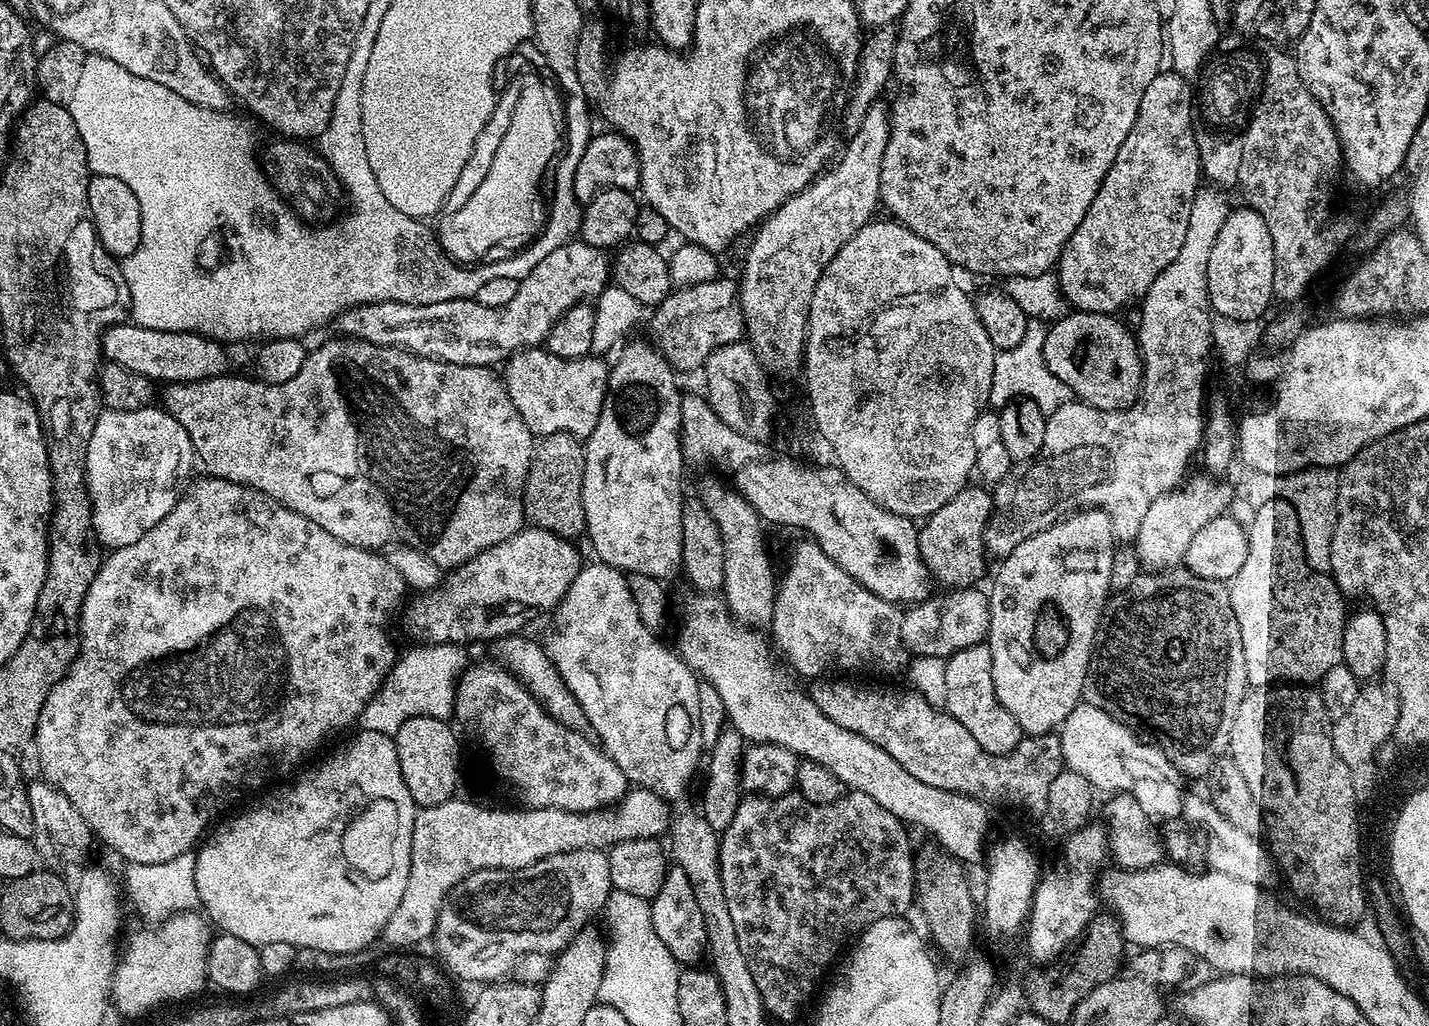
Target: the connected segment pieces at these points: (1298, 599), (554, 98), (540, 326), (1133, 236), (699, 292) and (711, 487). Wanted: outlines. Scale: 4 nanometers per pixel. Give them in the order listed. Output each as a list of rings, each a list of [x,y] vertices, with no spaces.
[[[1276,494],[1271,497],[1276,503],[1276,672],[1271,679],[1276,682],[1283,680],[1316,680],[1319,681],[1327,672],[1329,672],[1335,664],[1344,660],[1344,625],[1346,623],[1346,615],[1344,616],[1344,599],[1345,593],[1336,585],[1335,579],[1327,571],[1315,572],[1308,565],[1309,557],[1304,553],[1302,543],[1302,516],[1290,501],[1286,500],[1283,495]]]
[[[534,80],[522,93],[519,107],[509,113],[510,120],[490,162],[490,166],[469,196],[468,200],[453,214],[452,218],[440,229],[439,242],[449,257],[463,264],[488,253],[502,244],[515,249],[531,239],[543,225],[546,206],[542,204],[540,186],[549,166],[555,161],[564,142],[566,121],[564,119],[564,102],[559,91],[551,84]]]
[[[571,240],[567,244],[558,247],[553,253],[548,254],[546,258],[542,260],[530,272],[530,274],[520,281],[520,286],[517,294],[514,296],[514,300],[508,302],[506,306],[492,308],[484,307],[478,303],[474,298],[466,299],[452,299],[446,302],[440,303],[430,303],[430,304],[406,304],[406,303],[378,303],[378,304],[363,304],[357,308],[349,309],[347,312],[343,313],[340,318],[340,323],[342,322],[343,332],[347,337],[360,339],[368,341],[374,345],[382,345],[384,347],[394,347],[402,348],[404,351],[413,352],[418,356],[430,357],[433,360],[448,361],[451,364],[458,365],[482,365],[487,367],[488,365],[495,364],[494,362],[505,361],[509,356],[518,351],[524,351],[525,348],[539,347],[546,339],[550,330],[557,324],[558,318],[562,317],[568,309],[572,309],[576,304],[580,304],[596,297],[604,291],[604,289],[609,285],[610,275],[612,272],[612,266],[610,263],[610,258],[603,249],[590,246],[583,240]]]
[[[1175,70],[1161,71],[1154,82],[1146,86],[1131,134],[1122,142],[1122,150],[1118,150],[1118,158],[1086,212],[1086,218],[1082,218],[1060,255],[1060,291],[1069,305],[1089,312],[1115,313],[1115,308],[1130,303],[1135,296],[1143,298],[1154,278],[1178,258],[1178,250],[1182,250],[1190,226],[1190,206],[1202,187],[1202,144],[1196,141],[1196,128],[1192,125],[1194,92],[1188,86],[1189,81]]]
[[[732,278],[726,284],[720,284],[715,279],[707,280],[705,284],[677,287],[655,306],[652,313],[651,343],[680,374],[692,372],[695,368],[703,369],[714,350],[737,343],[746,332],[738,284]]]
[[[712,476],[706,477],[700,484],[698,499],[711,510],[713,518],[724,533],[724,549],[728,551],[729,560],[726,580],[729,585],[732,583],[732,608],[737,616],[735,619],[748,626],[768,624],[776,612],[776,604],[778,608],[778,576],[776,580],[772,560],[768,557],[768,548],[764,545],[764,532],[760,529],[762,521],[755,506],[746,497],[723,479],[720,480],[715,480]]]

